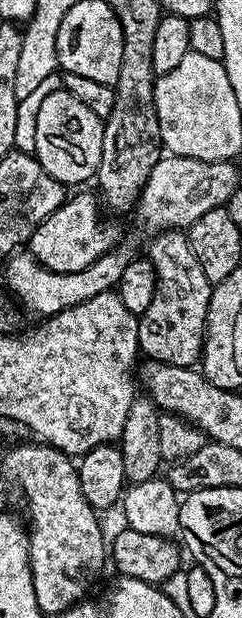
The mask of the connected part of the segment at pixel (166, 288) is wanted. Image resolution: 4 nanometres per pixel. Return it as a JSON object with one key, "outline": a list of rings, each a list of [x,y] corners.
{"outline":[[[169,228],[156,235],[147,251],[157,273],[157,287],[147,312],[139,318],[137,345],[146,359],[172,366],[196,367],[205,348],[205,321],[213,286],[203,276],[188,237],[180,229]]]}

